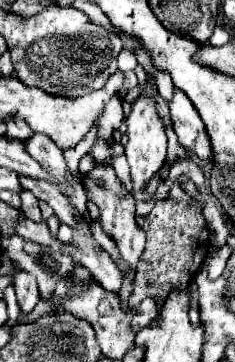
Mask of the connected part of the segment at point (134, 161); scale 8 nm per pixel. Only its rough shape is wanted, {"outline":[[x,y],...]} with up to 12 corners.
{"outline":[[156,79],[128,115],[126,159],[142,187],[166,159],[166,127],[156,111]]}

